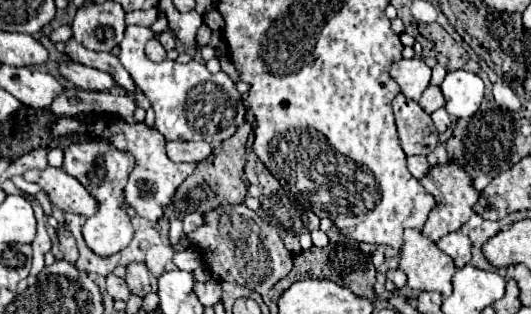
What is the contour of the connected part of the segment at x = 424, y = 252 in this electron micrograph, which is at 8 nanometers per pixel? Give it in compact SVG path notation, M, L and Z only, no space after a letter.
M408 229L402 235L404 245L400 249L400 265L398 269L402 269L408 277L408 287L416 289L416 291L436 291L442 293L444 297L448 297L452 293L452 275L456 271L452 259L448 259L448 255L444 255L434 241L430 241L428 237L424 237L420 231L416 229Z

